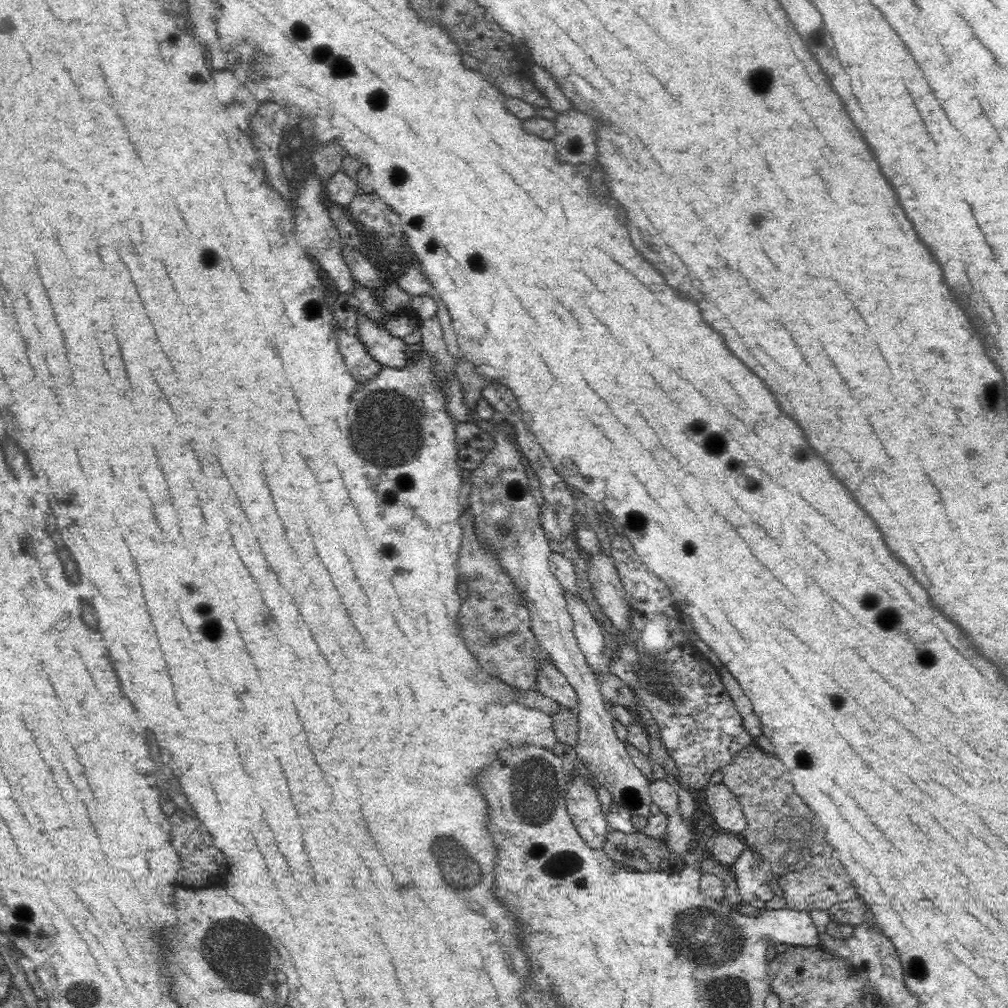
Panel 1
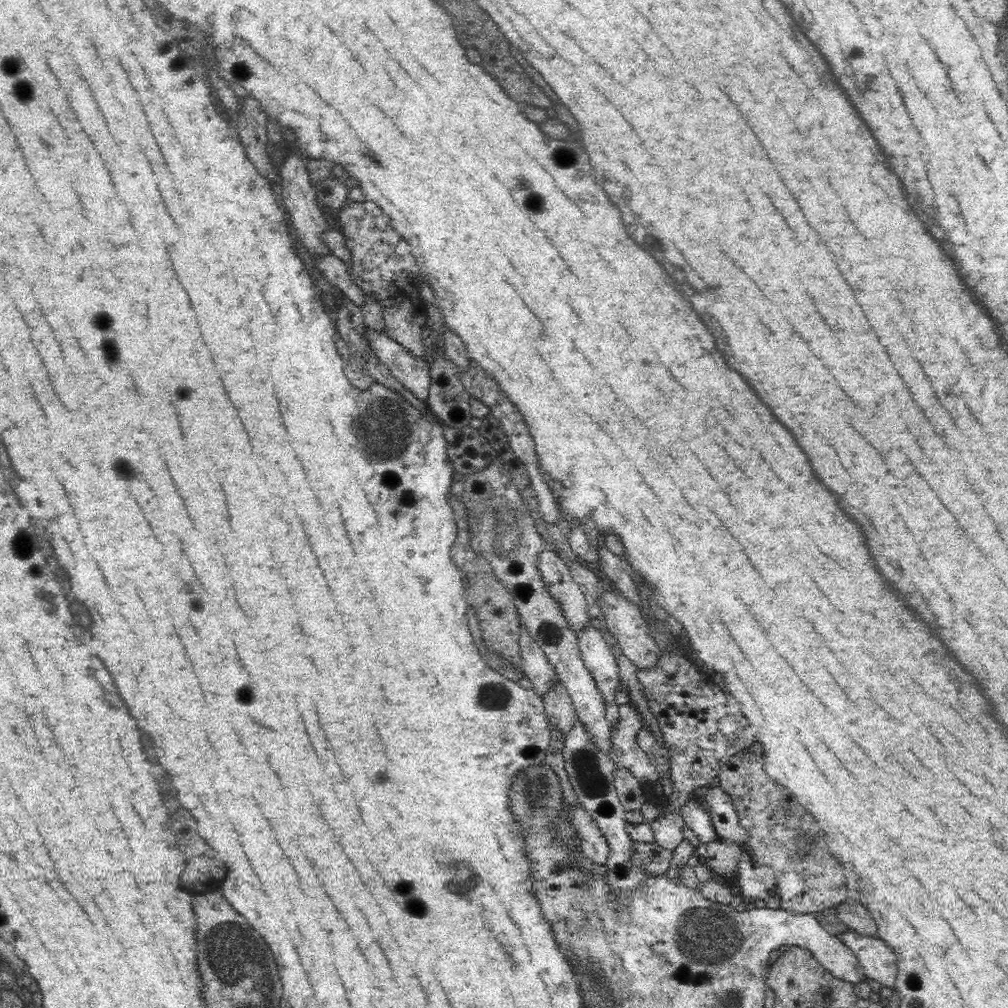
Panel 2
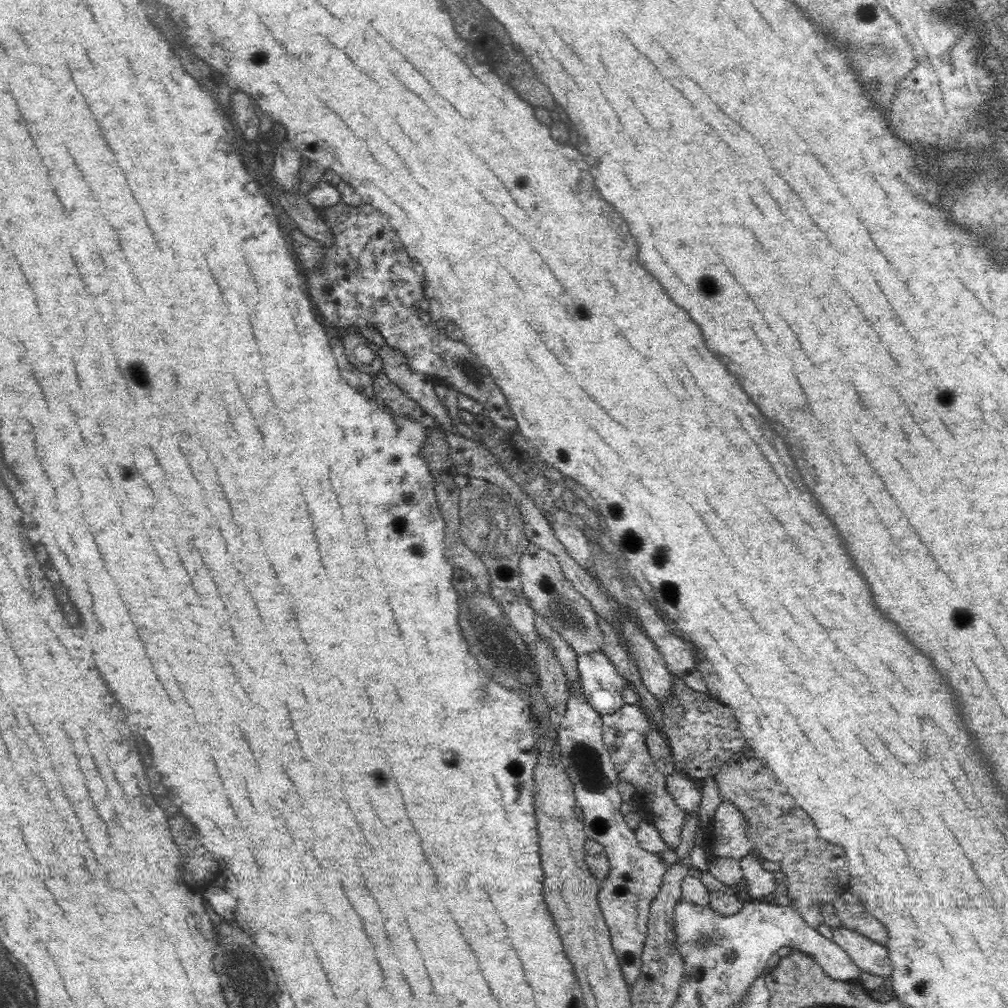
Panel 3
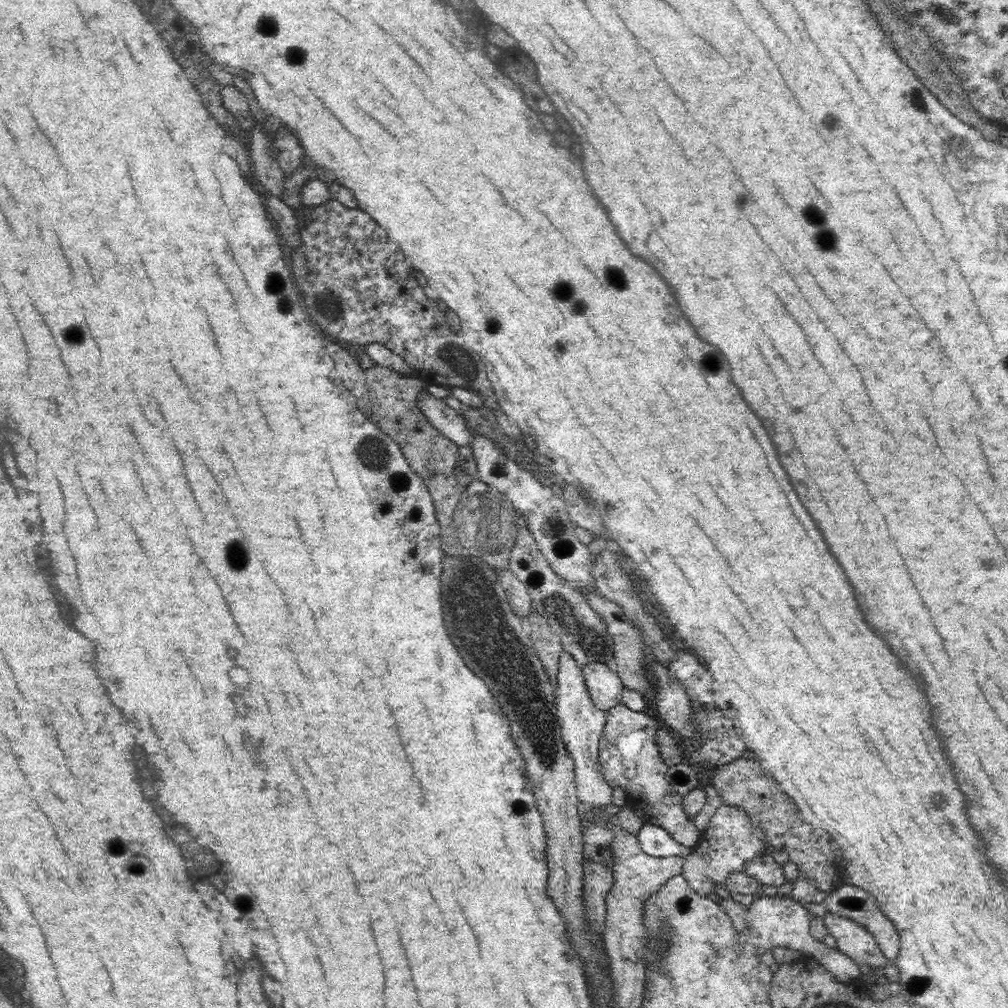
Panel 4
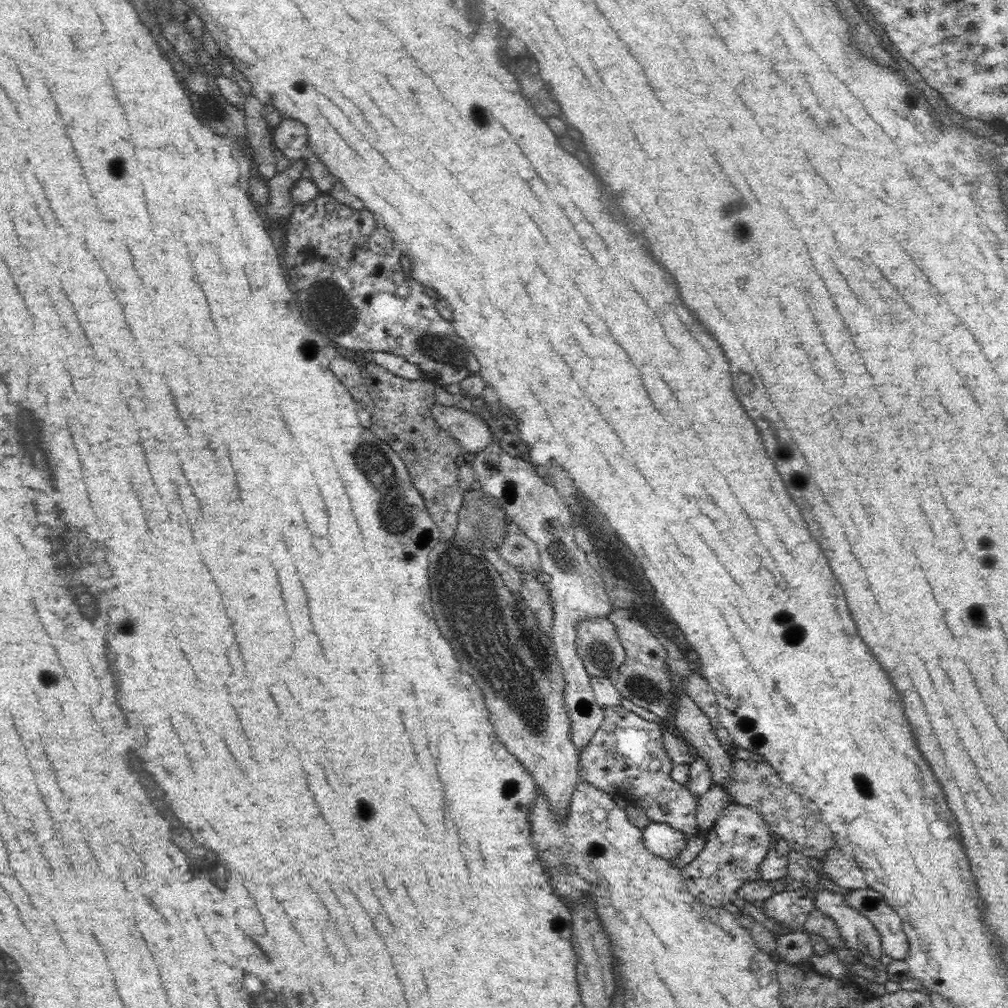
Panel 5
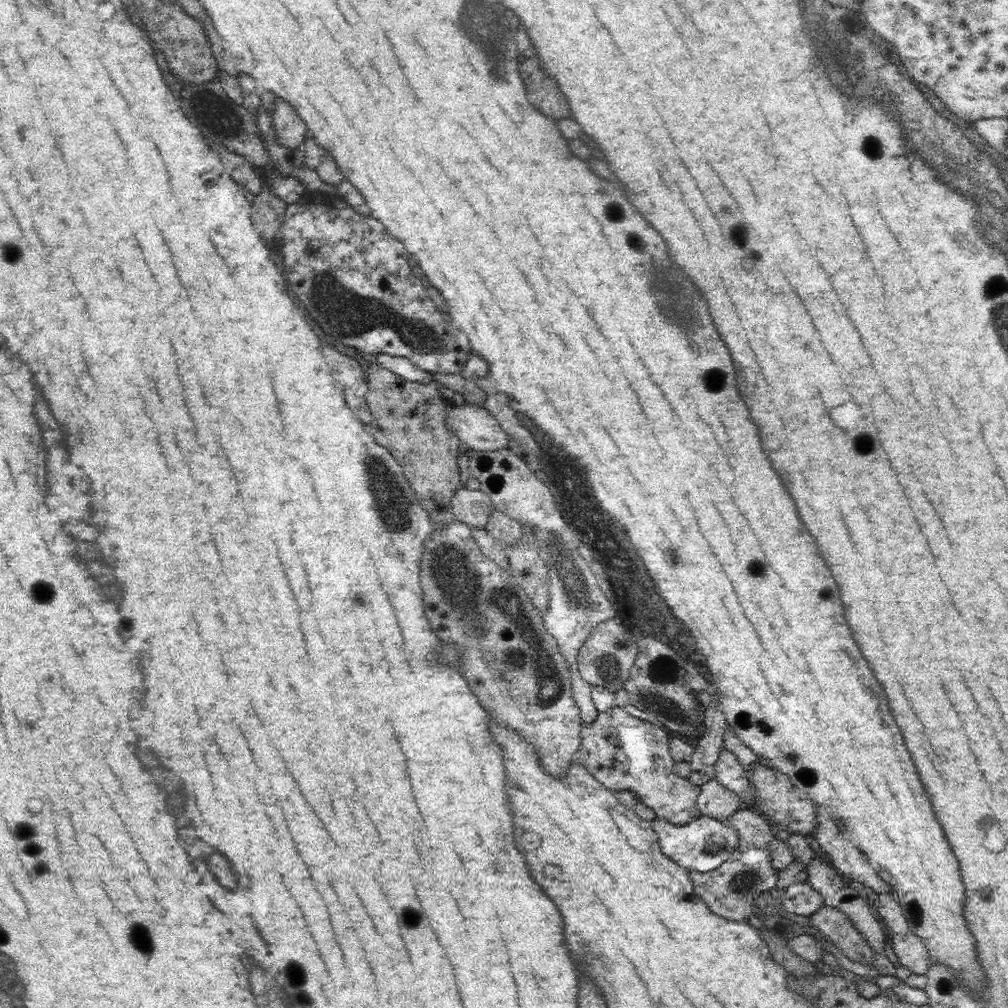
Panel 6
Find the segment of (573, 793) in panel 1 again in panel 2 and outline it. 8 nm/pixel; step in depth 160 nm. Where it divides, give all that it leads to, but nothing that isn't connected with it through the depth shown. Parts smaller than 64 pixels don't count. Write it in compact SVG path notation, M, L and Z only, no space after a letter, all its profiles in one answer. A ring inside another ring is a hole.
M568 805L568 812L572 828L576 832L576 838L580 841L583 853L596 864L604 865L609 855L609 844L604 834L600 832L596 821L588 815L583 806Z

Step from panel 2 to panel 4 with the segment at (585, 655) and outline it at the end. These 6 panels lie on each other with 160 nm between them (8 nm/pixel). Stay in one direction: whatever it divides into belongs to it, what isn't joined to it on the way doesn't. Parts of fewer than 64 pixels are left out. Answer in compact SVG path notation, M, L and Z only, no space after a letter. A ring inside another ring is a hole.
M603 662L582 666L588 695L593 704L606 712L623 703L623 684L617 672Z

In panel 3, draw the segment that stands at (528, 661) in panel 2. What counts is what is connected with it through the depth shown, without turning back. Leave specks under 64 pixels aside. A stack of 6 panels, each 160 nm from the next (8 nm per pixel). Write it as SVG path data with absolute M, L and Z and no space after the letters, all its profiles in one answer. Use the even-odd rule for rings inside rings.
M506 591L500 599L502 610L510 620L516 632L532 646L537 641L538 633L534 624L535 610L529 604L526 597L520 597L516 593Z

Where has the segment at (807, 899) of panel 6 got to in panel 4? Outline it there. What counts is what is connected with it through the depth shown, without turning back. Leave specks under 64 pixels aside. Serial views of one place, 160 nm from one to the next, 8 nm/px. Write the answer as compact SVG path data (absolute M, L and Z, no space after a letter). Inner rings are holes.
M774 895L773 897L770 896L760 896L759 898L755 899L755 901L747 906L746 912L746 920L748 922L749 927L747 927L741 933L736 934L736 942L738 939L740 941L744 941L746 943L750 943L756 947L757 954L764 955L766 952L773 951L776 947L786 947L791 948L792 950L801 954L801 956L810 956L816 961L818 961L836 980L840 982L848 982L851 978L860 978L860 969L859 965L855 963L855 960L852 957L848 957L846 954L840 952L840 950L832 950L828 949L828 947L823 943L823 941L816 940L809 931L809 922L810 922L810 915L806 911L806 909L798 903L792 896L780 896Z

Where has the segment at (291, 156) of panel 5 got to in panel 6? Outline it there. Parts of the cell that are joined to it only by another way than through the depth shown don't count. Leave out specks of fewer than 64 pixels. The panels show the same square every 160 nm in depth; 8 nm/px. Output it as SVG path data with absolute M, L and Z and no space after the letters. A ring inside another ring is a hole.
M277 98L272 114L276 141L295 151L302 148L308 137L306 123L286 99Z

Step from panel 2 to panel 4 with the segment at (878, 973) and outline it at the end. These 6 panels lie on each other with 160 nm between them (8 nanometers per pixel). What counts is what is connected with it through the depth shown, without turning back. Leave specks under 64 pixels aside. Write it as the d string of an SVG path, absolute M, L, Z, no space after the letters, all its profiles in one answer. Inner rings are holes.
M826 912L822 919L837 940L837 950L852 957L856 964L875 967L890 964L872 933L860 923L832 912Z

